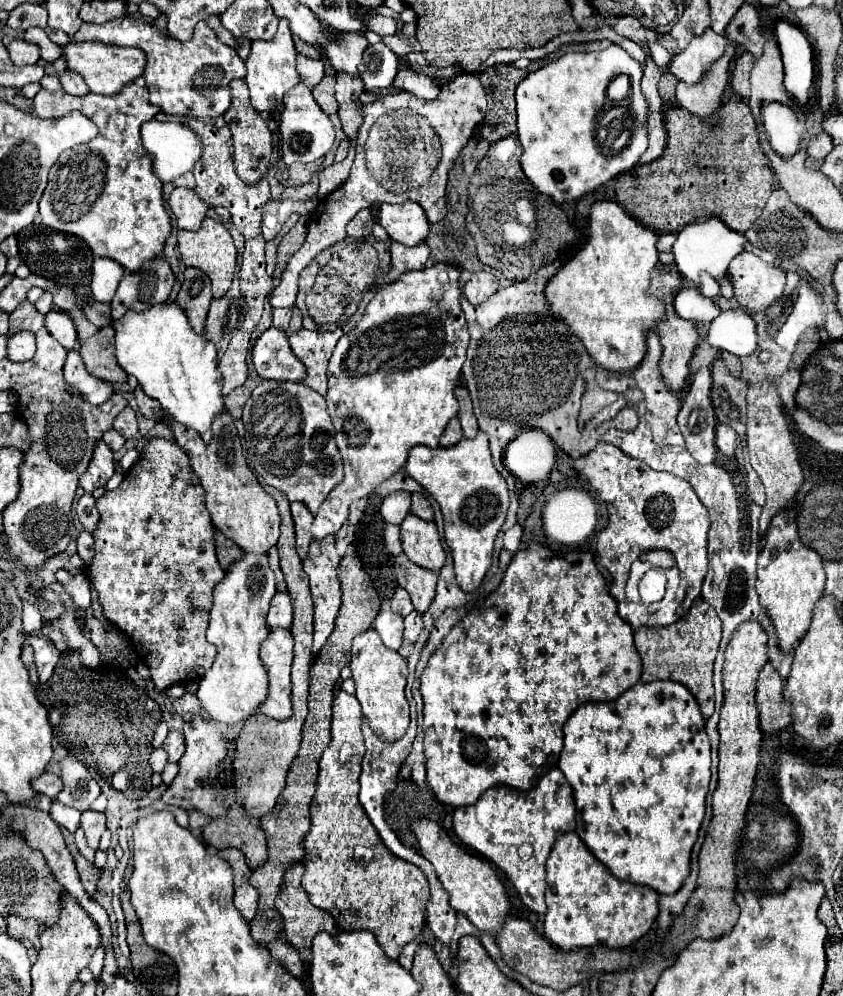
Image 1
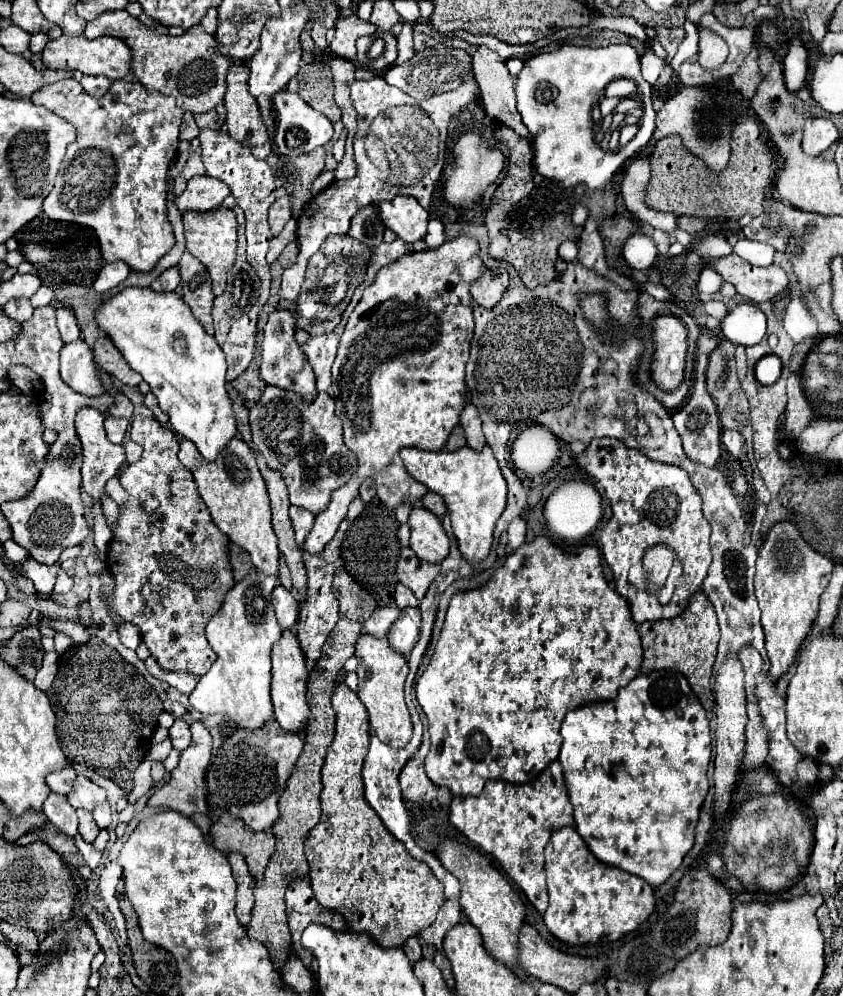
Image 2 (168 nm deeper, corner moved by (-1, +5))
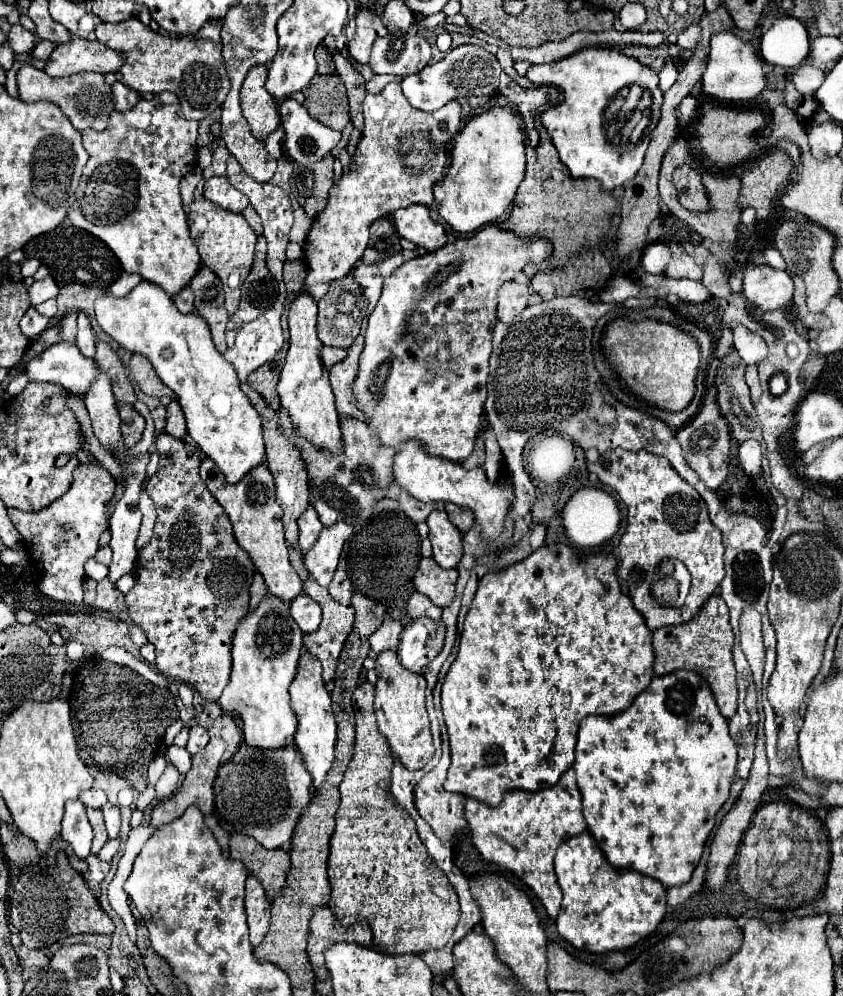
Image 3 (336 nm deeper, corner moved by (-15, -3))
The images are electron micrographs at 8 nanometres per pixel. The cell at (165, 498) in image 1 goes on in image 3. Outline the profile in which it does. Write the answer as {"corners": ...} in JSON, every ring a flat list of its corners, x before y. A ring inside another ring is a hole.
{"corners":[[163,432,157,436,155,440,155,448,157,448,157,454,159,454,159,470,155,476,151,476,147,480,147,494,151,496,151,500,155,502,155,508,157,508,157,522,155,522,155,532,153,532,153,538,147,546,143,546,137,554,137,560,135,560,135,586,125,594,125,602,127,602,127,608,129,608,129,616,133,618,135,624,139,624,145,632,147,632,147,638,149,642,155,646,155,654,157,654,157,660,155,660,155,666,157,670,165,676,165,678,171,678,171,680,181,680,181,682,187,682,191,684,199,696,207,702,215,702,223,688,227,686,229,682,229,674,231,674,231,634,237,626,237,622,249,612,249,586,251,586,251,578,253,578,253,572,255,572,255,566,251,562,251,558,243,552,243,548,239,548,239,544,235,542,235,536,233,536,233,528,231,528,231,522,225,514,225,510,219,506,219,502,211,496,211,492,207,490,205,482,201,480,199,476,199,464,201,464,201,452,199,448,195,448,193,444,185,442,185,440,179,440,179,438,173,438,171,434]]}

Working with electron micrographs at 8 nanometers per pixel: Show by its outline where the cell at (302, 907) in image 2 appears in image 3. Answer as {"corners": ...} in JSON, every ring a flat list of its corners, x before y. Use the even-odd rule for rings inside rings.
{"corners":[[319,906,309,922,309,938,307,938,307,954,313,966,317,980,325,980,329,970,325,966,323,950,335,942,357,942,363,946,371,944,371,930,365,922,353,926,337,926,335,916,327,906]]}

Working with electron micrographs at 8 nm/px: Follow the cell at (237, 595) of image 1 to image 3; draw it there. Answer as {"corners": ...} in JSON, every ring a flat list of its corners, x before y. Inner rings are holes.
{"corners":[[267,594,259,606,237,624,231,642,231,680,217,704,223,712,235,712,241,716,245,744,255,748,279,748,291,744,297,722,289,708,287,688,295,678,297,658,303,650,303,632,295,626,295,620,289,614,289,604]]}

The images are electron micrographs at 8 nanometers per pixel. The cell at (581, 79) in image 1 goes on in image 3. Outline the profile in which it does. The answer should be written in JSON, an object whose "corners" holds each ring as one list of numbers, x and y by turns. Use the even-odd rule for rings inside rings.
{"corners":[[585,48,563,60,541,64,541,66,531,66,527,72,527,78,537,86,553,84,561,88,565,94,563,104,553,106,541,114,541,124,547,128,559,152,561,162,569,168,573,178,595,178,601,182,603,190,613,190,639,172,645,150,651,140,651,132,655,130,659,116,661,116,661,98,663,98,663,92,657,86,657,74,649,66,643,66,639,60,625,56,619,50],[631,84,639,84,651,92,655,120,647,126,647,131,639,144,626,150,619,150,609,144,605,138,603,112,607,108,607,102,613,98,613,94,617,94,621,88,631,86]]}

